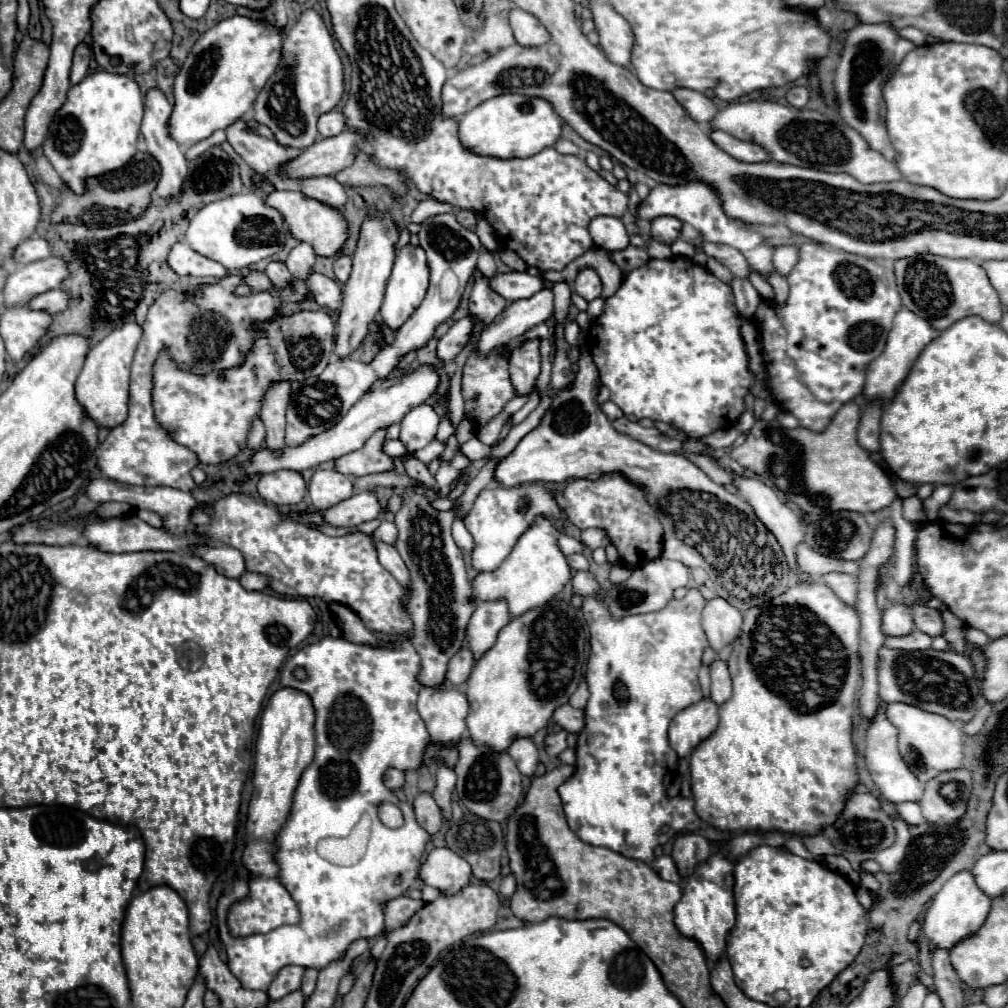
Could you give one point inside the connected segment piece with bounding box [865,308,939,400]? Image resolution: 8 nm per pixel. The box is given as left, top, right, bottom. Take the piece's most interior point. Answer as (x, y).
(910, 333)

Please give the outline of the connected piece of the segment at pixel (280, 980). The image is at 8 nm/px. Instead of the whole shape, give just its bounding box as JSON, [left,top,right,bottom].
[267,966,305,1000]

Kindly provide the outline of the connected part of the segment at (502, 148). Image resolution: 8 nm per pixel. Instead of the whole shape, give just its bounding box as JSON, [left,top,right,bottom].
[459,94,563,158]

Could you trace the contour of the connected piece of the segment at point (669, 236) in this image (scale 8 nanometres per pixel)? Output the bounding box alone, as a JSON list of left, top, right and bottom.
[651,216,681,244]

